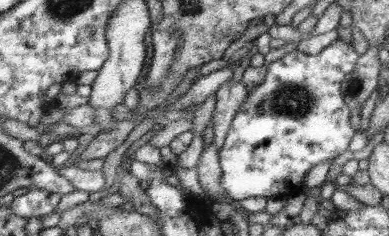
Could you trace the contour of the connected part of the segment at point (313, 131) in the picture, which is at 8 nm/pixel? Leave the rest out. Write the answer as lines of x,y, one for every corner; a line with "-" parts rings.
338,38
316,55
295,50
266,64
265,81
249,91
232,121
223,147
219,149
221,182
229,198
240,201
252,196
266,199
292,196
300,190
310,168
332,161
348,150
350,140
356,138
360,130
356,130
356,122
352,122
352,106
348,106
349,92
344,90
344,82
350,82
348,78
352,78
359,58
360,50
356,50
352,42

